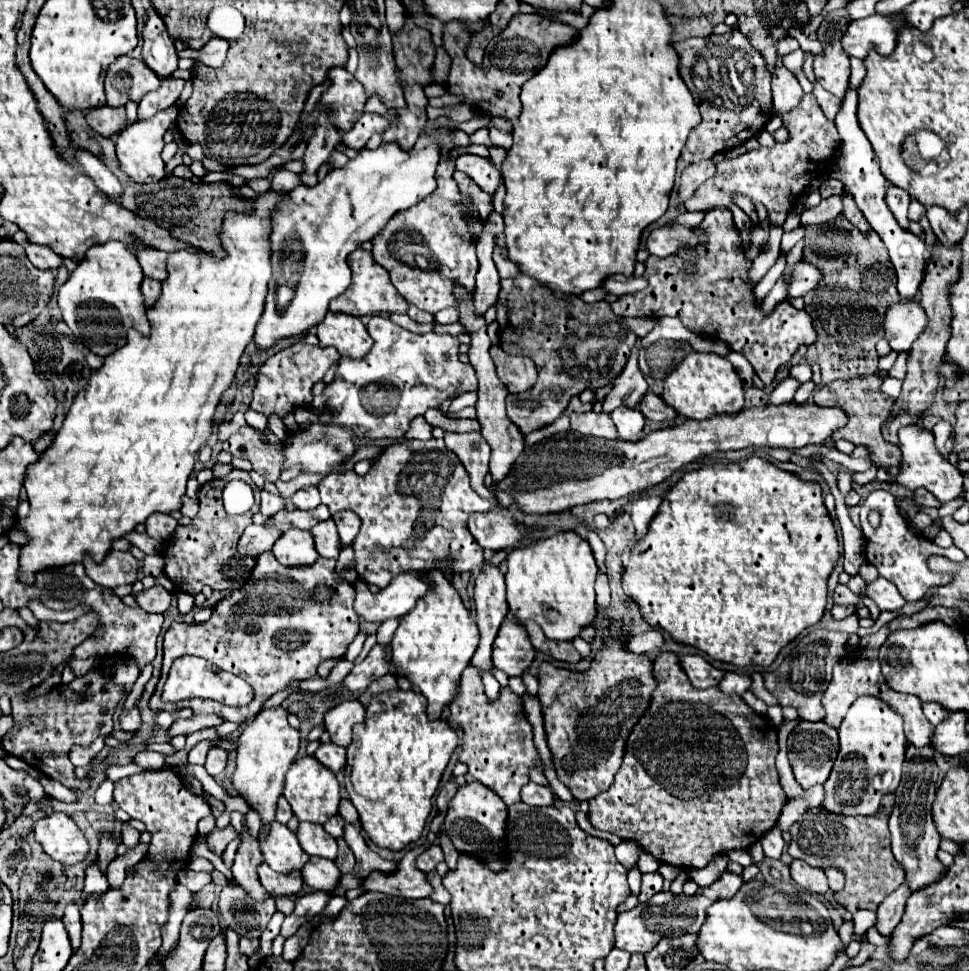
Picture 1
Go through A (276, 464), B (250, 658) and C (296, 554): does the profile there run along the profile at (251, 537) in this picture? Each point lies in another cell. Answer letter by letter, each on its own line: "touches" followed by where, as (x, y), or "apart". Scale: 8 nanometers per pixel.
A: apart
B: touches (263, 551)
C: touches (275, 541)

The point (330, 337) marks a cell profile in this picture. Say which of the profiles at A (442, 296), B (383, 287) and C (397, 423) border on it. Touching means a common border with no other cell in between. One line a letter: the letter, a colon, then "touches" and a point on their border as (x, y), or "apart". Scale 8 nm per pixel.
A: apart
B: touches (345, 313)
C: touches (368, 350)

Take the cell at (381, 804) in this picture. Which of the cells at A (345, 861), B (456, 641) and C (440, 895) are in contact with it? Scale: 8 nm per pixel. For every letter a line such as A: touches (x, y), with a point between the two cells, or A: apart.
A: apart
B: touches (425, 705)
C: apart

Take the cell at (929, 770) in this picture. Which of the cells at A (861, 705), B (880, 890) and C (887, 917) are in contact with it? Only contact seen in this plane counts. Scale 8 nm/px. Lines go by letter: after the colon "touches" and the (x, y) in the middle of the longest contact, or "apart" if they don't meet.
A: touches (902, 768)
B: touches (891, 841)
C: touches (907, 887)

